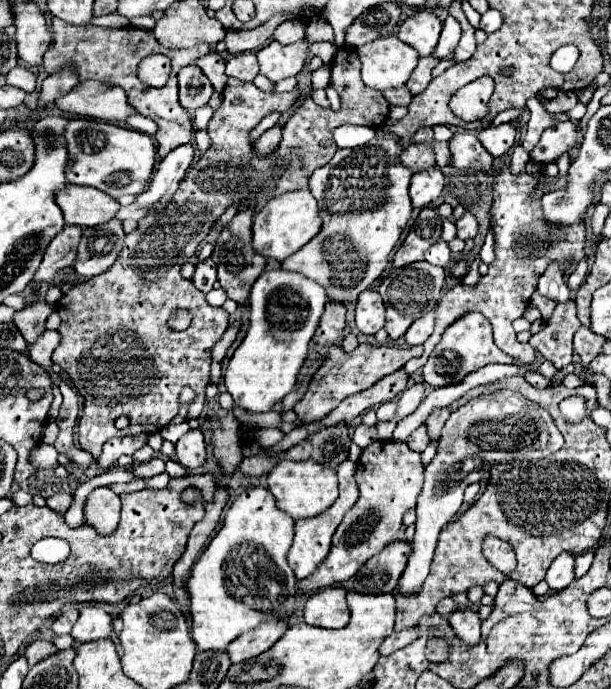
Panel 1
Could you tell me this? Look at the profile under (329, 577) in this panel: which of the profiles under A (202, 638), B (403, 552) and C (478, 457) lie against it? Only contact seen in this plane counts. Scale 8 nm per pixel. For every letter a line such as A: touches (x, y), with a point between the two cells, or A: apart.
A: touches (296, 587)
B: touches (373, 555)
C: touches (421, 488)

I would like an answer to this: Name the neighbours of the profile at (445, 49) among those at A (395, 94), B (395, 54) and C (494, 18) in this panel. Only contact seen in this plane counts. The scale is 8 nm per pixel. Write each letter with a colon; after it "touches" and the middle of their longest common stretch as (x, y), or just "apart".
A: apart
B: apart
C: apart

